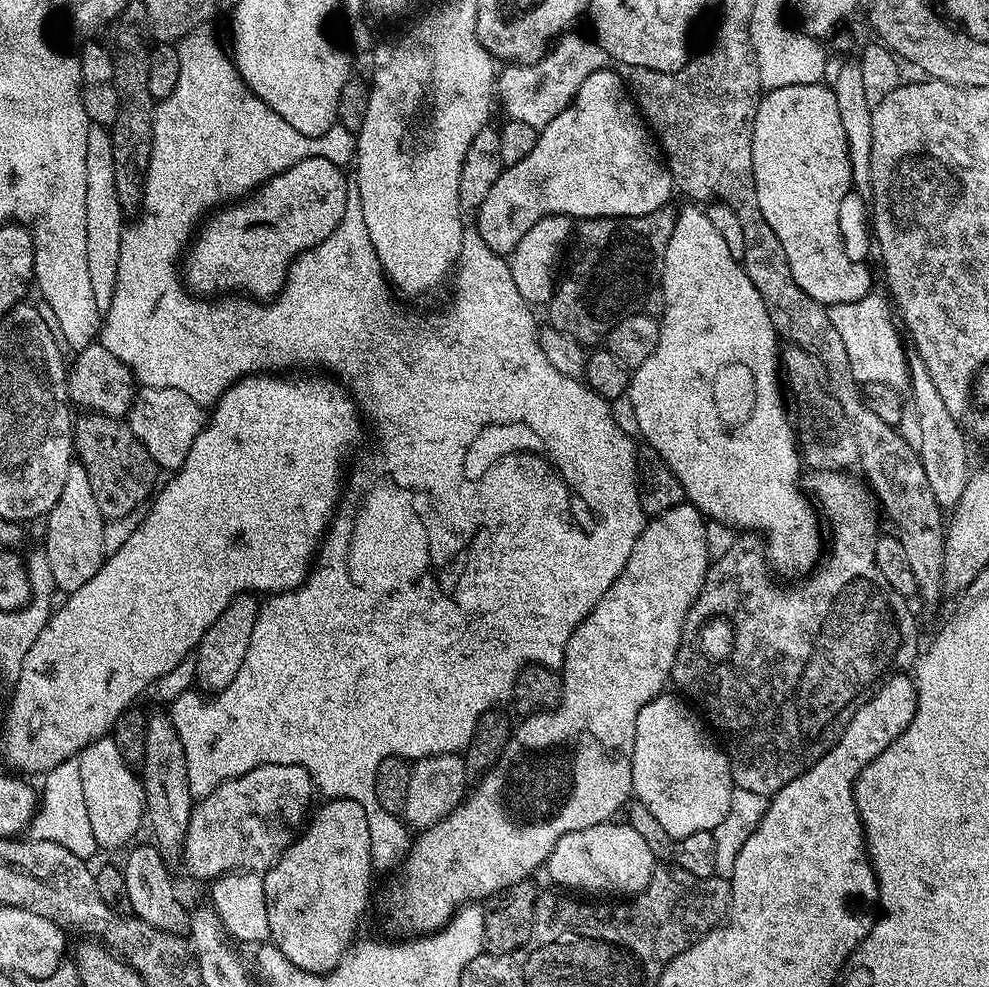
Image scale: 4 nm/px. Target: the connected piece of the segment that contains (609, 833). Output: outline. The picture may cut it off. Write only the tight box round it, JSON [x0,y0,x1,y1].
[546,822,658,898]

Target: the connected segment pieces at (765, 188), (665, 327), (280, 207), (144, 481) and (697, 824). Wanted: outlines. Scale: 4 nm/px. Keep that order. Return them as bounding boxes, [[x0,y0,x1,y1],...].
[[752,83,872,306],[626,206,822,577],[182,155,350,302],[79,436,157,521],[632,695,732,840]]

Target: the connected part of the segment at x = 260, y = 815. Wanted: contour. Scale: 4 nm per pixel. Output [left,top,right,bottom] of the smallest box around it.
[182,764,314,882]

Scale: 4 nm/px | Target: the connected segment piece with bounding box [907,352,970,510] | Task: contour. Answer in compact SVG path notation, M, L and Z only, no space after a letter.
M912 352L907 357L908 394L912 398L912 411L917 416L921 427L921 445L917 452L920 454L926 480L930 483L930 490L934 493L936 503L942 510L952 510L959 502L970 475L966 442L959 426L961 423L956 416L950 414L946 402L935 389L934 380L926 370L926 364L921 356Z

